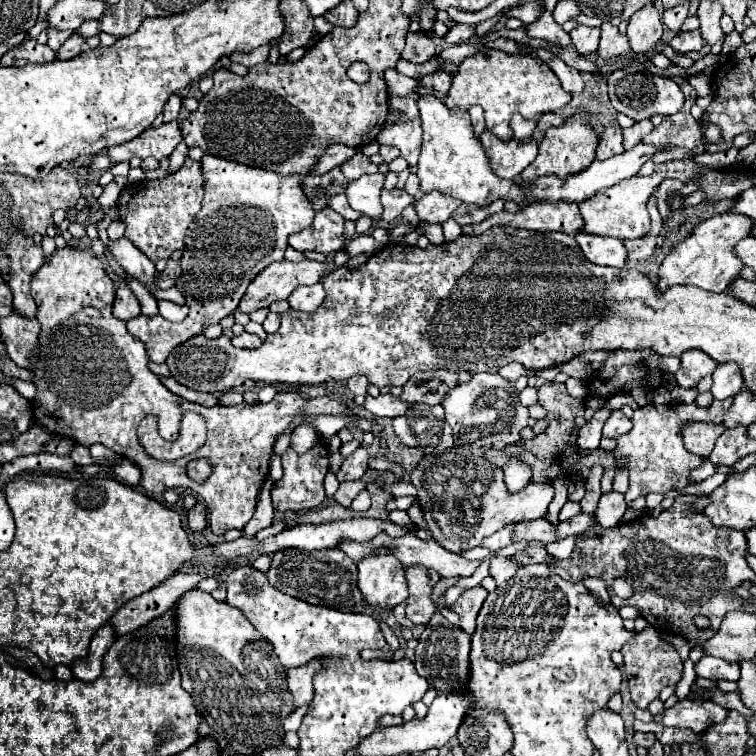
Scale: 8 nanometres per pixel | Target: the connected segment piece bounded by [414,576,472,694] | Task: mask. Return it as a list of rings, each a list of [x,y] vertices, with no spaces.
[[[456,576],[456,578],[442,578],[436,588],[434,588],[434,594],[432,594],[432,600],[436,604],[436,612],[434,616],[430,618],[430,622],[426,624],[422,636],[420,636],[420,642],[416,646],[416,660],[414,660],[414,666],[416,666],[416,672],[428,680],[428,684],[436,690],[436,692],[464,692],[466,684],[468,684],[468,676],[470,676],[470,646],[472,646],[472,636],[468,632],[462,632],[462,628],[452,628],[448,624],[446,618],[442,618],[440,614],[440,606],[438,606],[438,600],[440,596],[454,584],[458,584],[462,578]]]

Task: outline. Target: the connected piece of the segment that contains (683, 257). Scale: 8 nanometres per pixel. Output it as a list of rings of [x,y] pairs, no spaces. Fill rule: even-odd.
[[[722,212],[716,214],[708,220],[704,220],[692,236],[688,236],[684,242],[680,242],[662,262],[660,266],[660,282],[658,282],[658,292],[666,290],[668,286],[674,284],[692,284],[702,290],[710,292],[724,292],[730,282],[734,282],[740,276],[740,270],[744,268],[742,260],[734,256],[734,244],[738,240],[746,238],[752,234],[754,222],[744,216],[744,214],[734,214],[734,212]]]

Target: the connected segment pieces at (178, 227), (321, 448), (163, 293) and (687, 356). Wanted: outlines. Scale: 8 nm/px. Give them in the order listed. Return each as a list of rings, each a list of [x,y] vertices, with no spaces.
[[[186,158],[184,166],[168,174],[166,178],[158,180],[142,180],[126,184],[118,198],[118,214],[120,220],[126,224],[126,238],[140,248],[152,262],[158,262],[162,258],[170,258],[174,250],[184,248],[184,236],[190,220],[198,214],[202,206],[202,172],[200,164]]]
[[[318,442],[310,452],[296,454],[292,448],[282,454],[284,476],[272,488],[272,504],[278,512],[300,512],[310,510],[322,504],[326,498],[324,494],[324,476],[328,472],[328,448],[326,444]]]
[[[172,287],[166,290],[154,288],[151,290],[151,292],[153,296],[156,298],[156,300],[158,301],[168,300],[179,305],[185,304],[185,298],[183,297],[181,292],[176,287]]]
[[[688,350],[680,356],[680,360],[682,360],[682,366],[674,376],[676,376],[678,386],[682,388],[694,388],[700,382],[700,378],[710,376],[718,366],[702,350]]]

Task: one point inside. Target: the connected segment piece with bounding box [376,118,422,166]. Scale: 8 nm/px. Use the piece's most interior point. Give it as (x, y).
(407, 137)

